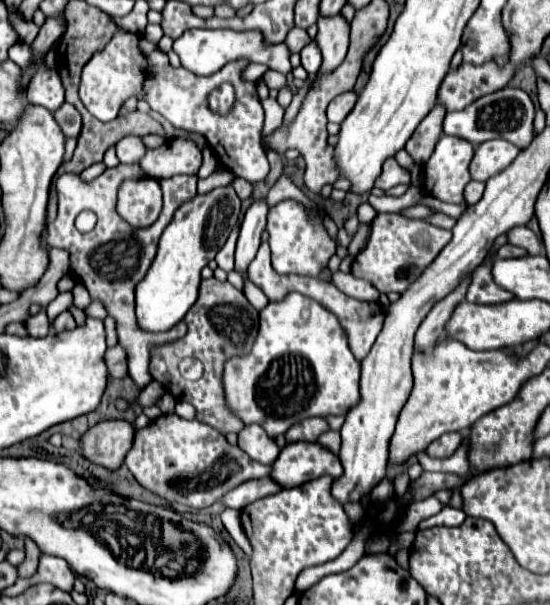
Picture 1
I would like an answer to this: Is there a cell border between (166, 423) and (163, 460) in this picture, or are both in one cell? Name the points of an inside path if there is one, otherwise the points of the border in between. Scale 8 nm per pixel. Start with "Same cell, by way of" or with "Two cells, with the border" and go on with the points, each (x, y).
Same cell, by way of (161, 442)

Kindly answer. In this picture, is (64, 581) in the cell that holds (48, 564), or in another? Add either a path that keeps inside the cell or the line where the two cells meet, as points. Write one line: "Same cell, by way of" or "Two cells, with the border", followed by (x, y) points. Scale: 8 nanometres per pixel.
Same cell, by way of (58, 572)

